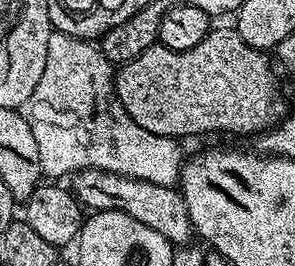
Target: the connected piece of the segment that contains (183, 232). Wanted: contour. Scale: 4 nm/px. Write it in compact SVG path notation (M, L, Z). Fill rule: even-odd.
M86 168L83 172L76 172L73 176L73 191L75 199L83 205L84 209L95 212L124 212L129 218L137 218L145 226L157 230L173 246L182 245L192 239L193 229L189 210L185 210L183 195L178 187L157 186L153 182L141 182L128 176L109 174L105 170Z

